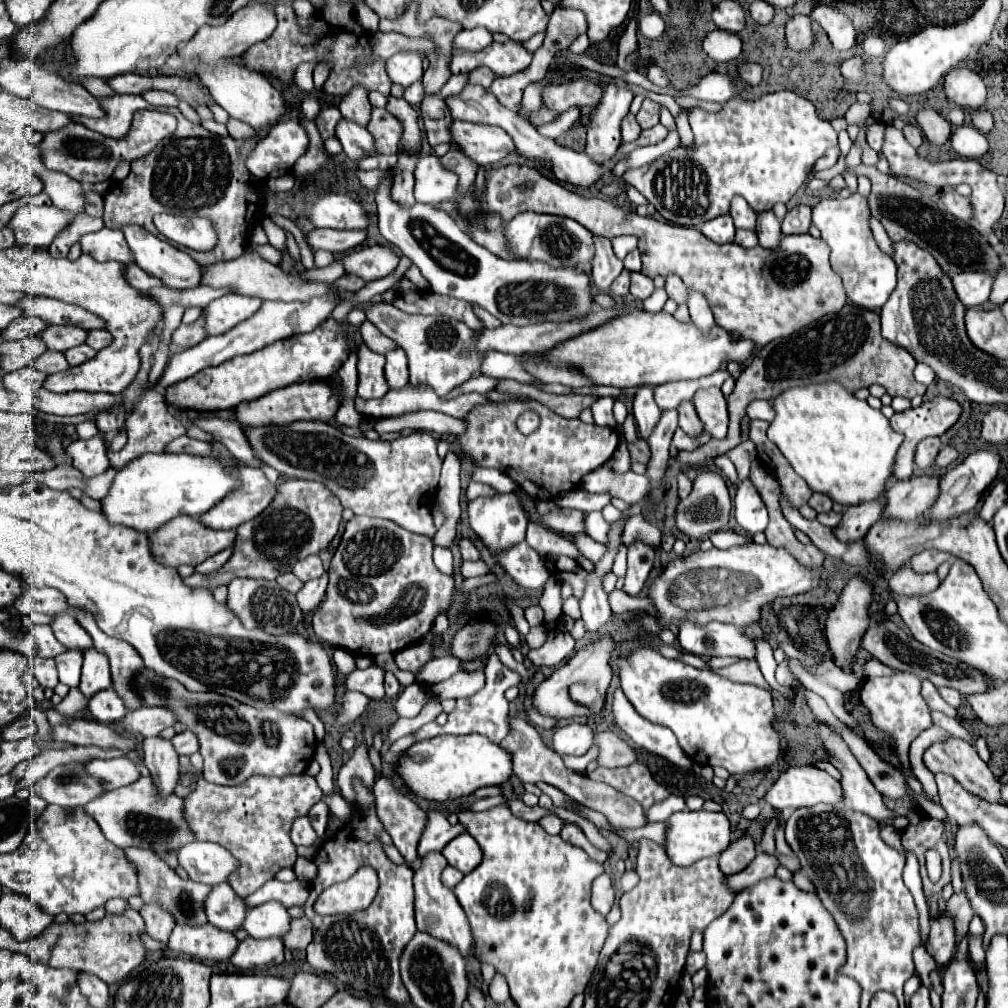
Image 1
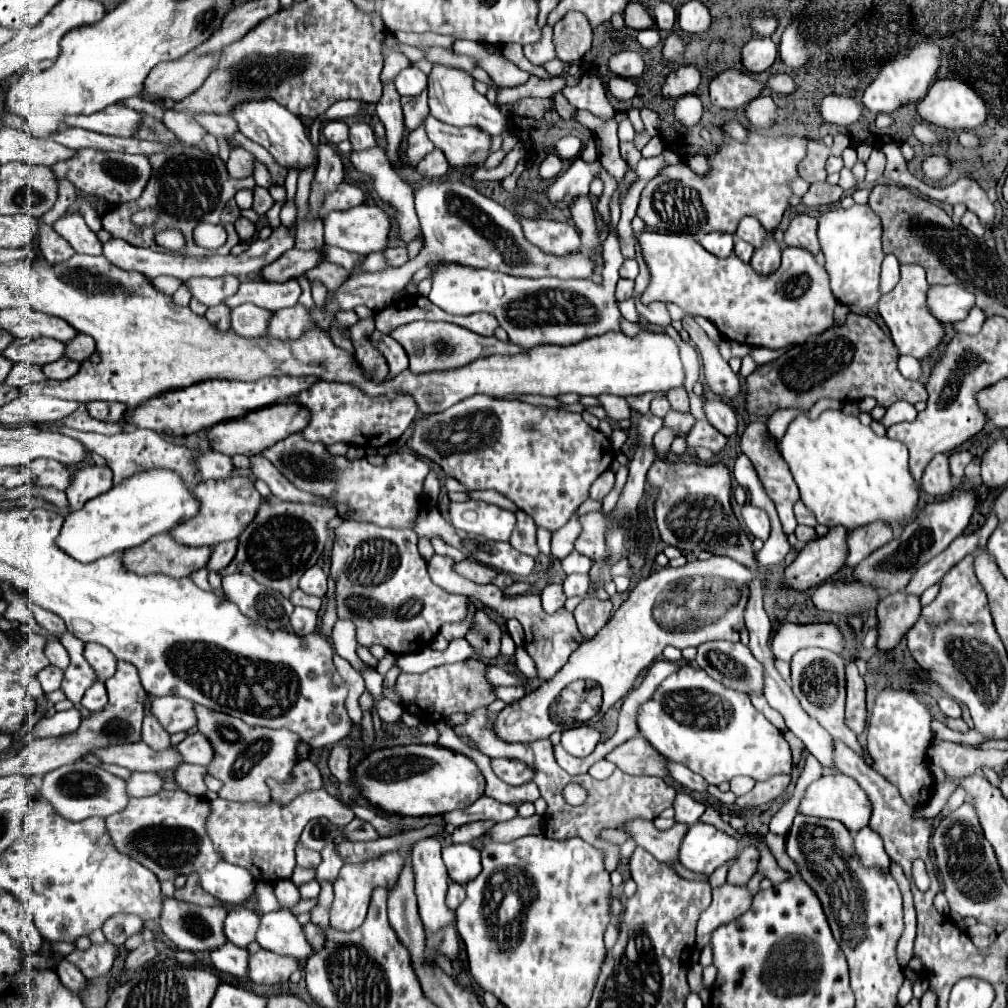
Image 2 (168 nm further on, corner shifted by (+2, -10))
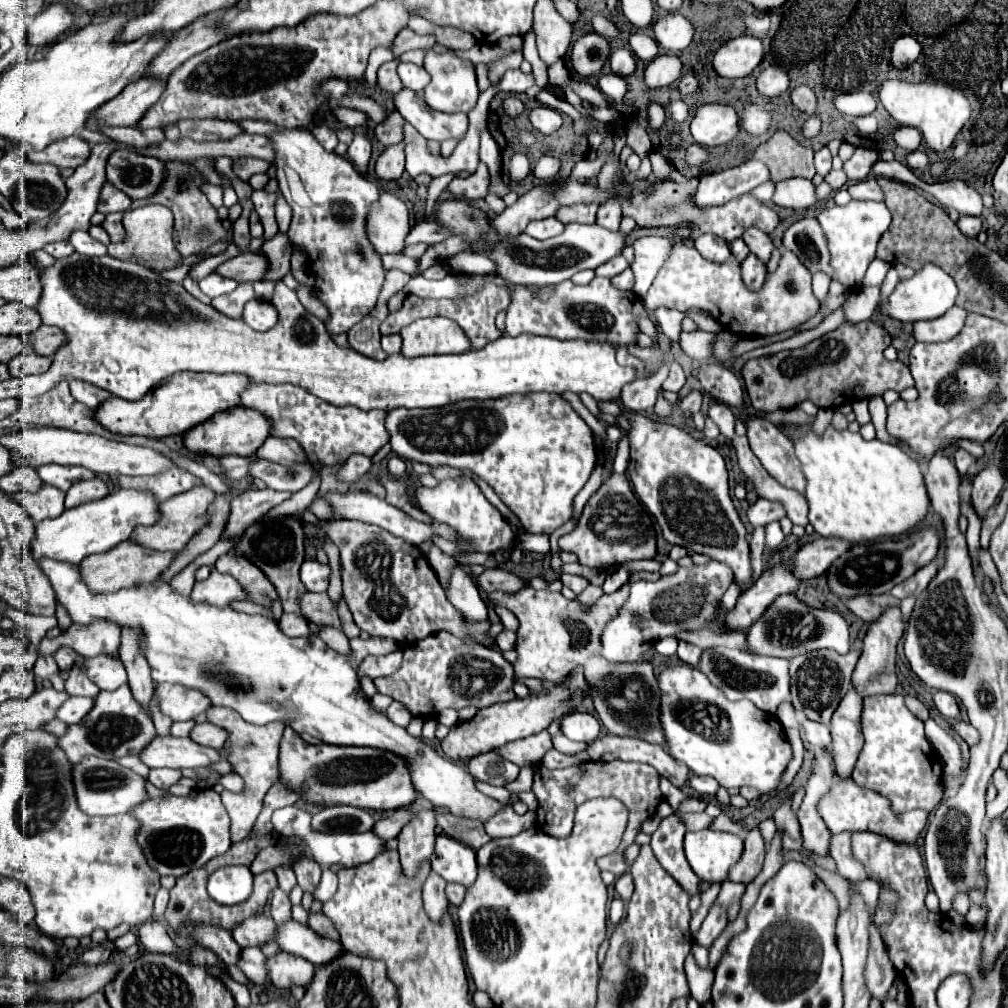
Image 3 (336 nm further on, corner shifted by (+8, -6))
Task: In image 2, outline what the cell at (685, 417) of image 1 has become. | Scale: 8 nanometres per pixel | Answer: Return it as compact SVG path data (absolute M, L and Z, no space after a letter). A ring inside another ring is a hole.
M672 389L668 395L668 401L672 405L674 411L680 411L680 413L690 413L690 403L688 403L688 393L686 389Z

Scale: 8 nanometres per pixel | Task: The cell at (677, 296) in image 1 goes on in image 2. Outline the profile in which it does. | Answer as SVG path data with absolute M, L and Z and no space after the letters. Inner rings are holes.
M684 317L682 327L688 331L690 339L694 341L694 345L698 347L698 351L702 355L706 385L716 395L734 399L740 393L740 381L738 381L738 375L732 373L730 365L720 357L716 343L710 341L706 337L706 333L702 333L702 329L696 325L696 321L692 317Z

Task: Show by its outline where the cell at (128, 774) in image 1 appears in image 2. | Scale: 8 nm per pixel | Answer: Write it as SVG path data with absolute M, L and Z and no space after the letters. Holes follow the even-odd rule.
M134 771L126 779L128 797L148 797L148 795L158 793L160 789L162 789L162 779L156 773L140 773L140 771Z

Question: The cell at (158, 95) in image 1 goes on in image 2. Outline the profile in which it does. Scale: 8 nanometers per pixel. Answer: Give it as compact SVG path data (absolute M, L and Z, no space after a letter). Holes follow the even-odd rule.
M168 109L164 111L164 123L166 127L184 143L188 145L200 145L202 143L202 137L206 135L206 131L186 113L178 113L174 109Z

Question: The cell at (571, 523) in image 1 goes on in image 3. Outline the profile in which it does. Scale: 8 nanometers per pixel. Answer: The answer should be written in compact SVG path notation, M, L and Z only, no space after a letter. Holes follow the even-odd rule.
M610 473L600 489L590 497L580 515L578 527L558 539L558 547L562 551L570 551L578 557L578 561L586 567L608 571L612 567L638 561L638 559L654 559L656 555L656 529L650 513L636 499L630 481L626 475Z

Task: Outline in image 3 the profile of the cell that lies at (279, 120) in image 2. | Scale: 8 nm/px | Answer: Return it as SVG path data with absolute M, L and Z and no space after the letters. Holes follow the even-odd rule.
M288 129L268 137L276 149L280 191L292 207L288 239L292 247L304 251L308 257L306 265L316 279L314 293L328 309L328 333L346 333L376 307L376 299L386 277L382 257L366 235L366 217L370 207L380 199L380 189L374 181L362 177L346 157L324 151L324 147L320 147L306 129ZM284 167L290 167L300 175L304 191L310 197L308 207L300 207L292 199Z

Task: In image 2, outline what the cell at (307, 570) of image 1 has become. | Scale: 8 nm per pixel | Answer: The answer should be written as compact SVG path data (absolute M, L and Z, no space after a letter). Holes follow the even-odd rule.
M318 565L310 567L300 579L300 589L304 593L316 595L316 597L324 597L326 595L326 573Z

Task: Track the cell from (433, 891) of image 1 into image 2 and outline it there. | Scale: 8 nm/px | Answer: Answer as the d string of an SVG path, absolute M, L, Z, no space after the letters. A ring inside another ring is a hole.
M430 837L430 839L418 841L418 845L412 851L414 877L416 877L416 895L418 895L418 913L420 913L420 919L424 923L426 933L438 933L440 929L444 929L444 927L448 927L456 921L454 911L450 911L448 905L446 905L446 889L448 889L450 877L446 873L444 863L442 863L440 849L442 847L440 847L438 839Z

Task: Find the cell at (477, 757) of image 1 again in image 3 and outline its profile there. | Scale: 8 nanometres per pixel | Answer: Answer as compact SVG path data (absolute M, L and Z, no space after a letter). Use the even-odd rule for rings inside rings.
M286 727L284 731L284 737L282 737L282 743L280 743L280 781L284 781L284 785L288 785L290 791L296 789L296 793L308 801L308 803L322 803L322 805L352 805L352 807L360 807L360 809L374 809L374 811L396 811L400 807L406 807L410 805L418 793L416 789L412 789L412 781L408 777L408 769L404 765L404 761L400 761L400 757L396 757L394 753L382 753L378 749L368 749L368 747L340 747L340 745L328 745L328 743L316 743L316 745L310 745L306 741L302 741L298 737L298 733L294 733L290 727Z

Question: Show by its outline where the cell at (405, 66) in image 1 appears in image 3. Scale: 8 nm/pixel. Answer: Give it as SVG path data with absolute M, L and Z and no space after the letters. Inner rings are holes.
M400 63L398 65L398 75L402 79L402 85L412 89L412 91L420 91L428 85L430 81L430 75L424 67L420 65L414 65L414 63Z

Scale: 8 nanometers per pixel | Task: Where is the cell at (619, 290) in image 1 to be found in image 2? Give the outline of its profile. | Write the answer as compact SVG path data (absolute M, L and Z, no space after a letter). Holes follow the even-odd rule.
M620 279L616 285L616 299L626 301L634 295L634 281L632 279Z

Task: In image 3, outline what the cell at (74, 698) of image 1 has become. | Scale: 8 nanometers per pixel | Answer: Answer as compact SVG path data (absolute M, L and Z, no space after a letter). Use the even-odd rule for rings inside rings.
M70 697L60 709L58 709L58 719L72 725L72 723L80 723L88 711L92 709L94 699L88 697Z

